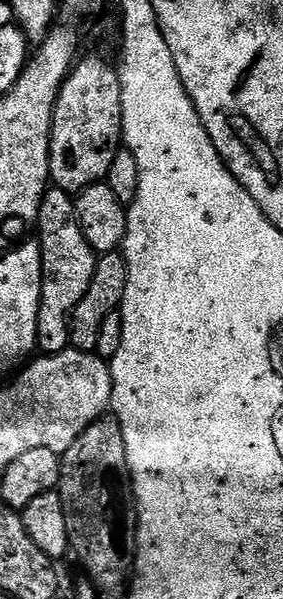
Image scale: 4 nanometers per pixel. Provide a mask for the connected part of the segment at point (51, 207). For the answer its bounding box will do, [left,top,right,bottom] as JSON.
[36,188,98,354]

